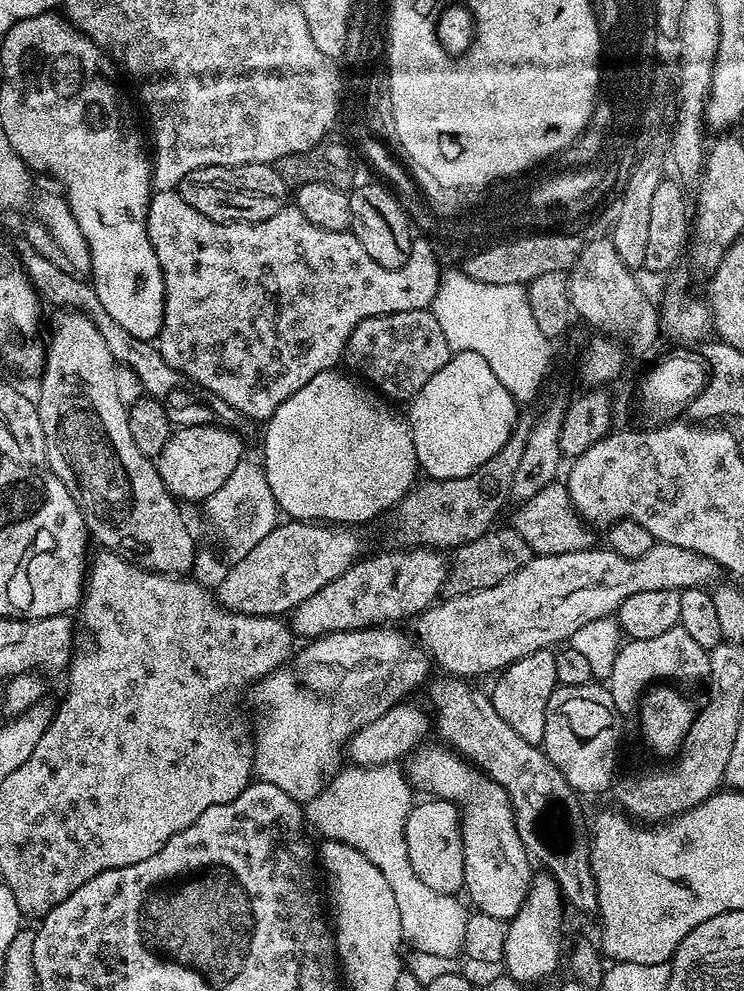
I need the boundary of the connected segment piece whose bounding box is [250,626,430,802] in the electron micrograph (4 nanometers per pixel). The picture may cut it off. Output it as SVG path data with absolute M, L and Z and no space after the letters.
M373 626L361 629L358 632L330 632L326 636L317 636L309 639L304 649L297 651L288 663L280 668L275 668L268 676L263 676L261 680L257 680L251 685L252 692L252 708L256 711L256 724L254 720L254 743L252 745L252 770L260 780L270 782L270 786L278 786L278 790L286 790L286 794L290 794L290 798L301 802L311 802L312 799L322 791L332 777L340 771L342 767L342 757L345 755L349 740L358 730L362 730L362 726L366 726L370 722L374 722L374 718L382 718L382 714L386 714L386 710L390 710L394 705L401 703L424 679L427 681L428 664L430 665L430 657L423 648L419 647L417 641L411 635L408 636L404 632L399 632L396 626Z

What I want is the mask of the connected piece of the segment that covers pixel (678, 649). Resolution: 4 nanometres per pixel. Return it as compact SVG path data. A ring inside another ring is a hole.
M680 625L666 630L655 638L625 641L617 652L612 672L606 679L606 687L614 699L614 706L622 716L637 709L644 691L657 682L674 680L700 680L712 670L709 649L698 646L694 638Z

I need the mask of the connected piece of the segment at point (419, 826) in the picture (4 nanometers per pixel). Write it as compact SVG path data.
M430 798L428 802L413 805L407 816L404 837L407 842L407 853L410 855L414 872L425 882L426 886L439 893L457 895L464 887L464 844L460 834L460 815L457 805L450 800Z

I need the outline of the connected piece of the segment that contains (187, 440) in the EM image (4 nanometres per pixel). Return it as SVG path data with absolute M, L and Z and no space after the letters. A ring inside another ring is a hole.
M218 426L176 428L154 460L168 493L180 502L208 500L226 482L240 461L245 459L244 444L240 440L243 440L241 433L233 432L231 428Z

